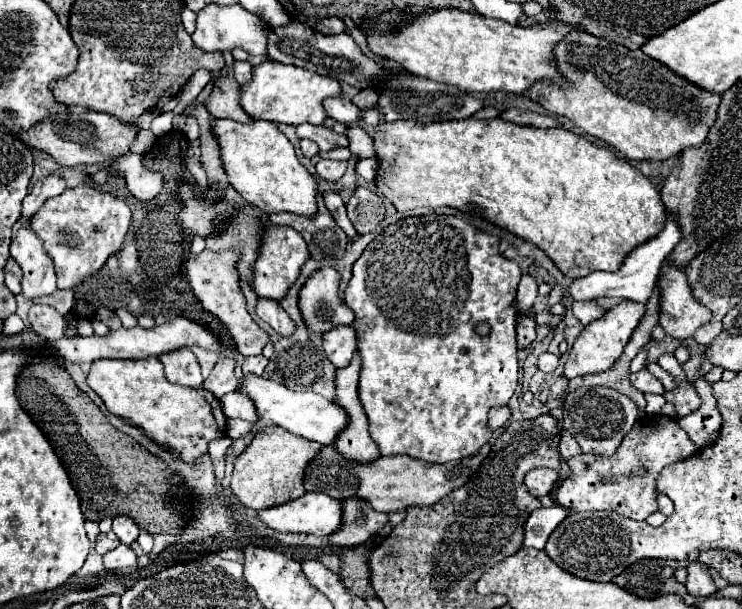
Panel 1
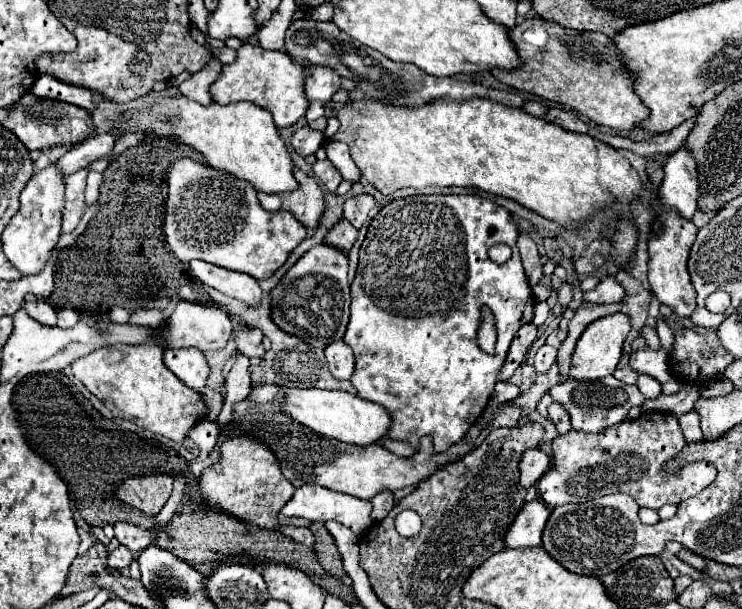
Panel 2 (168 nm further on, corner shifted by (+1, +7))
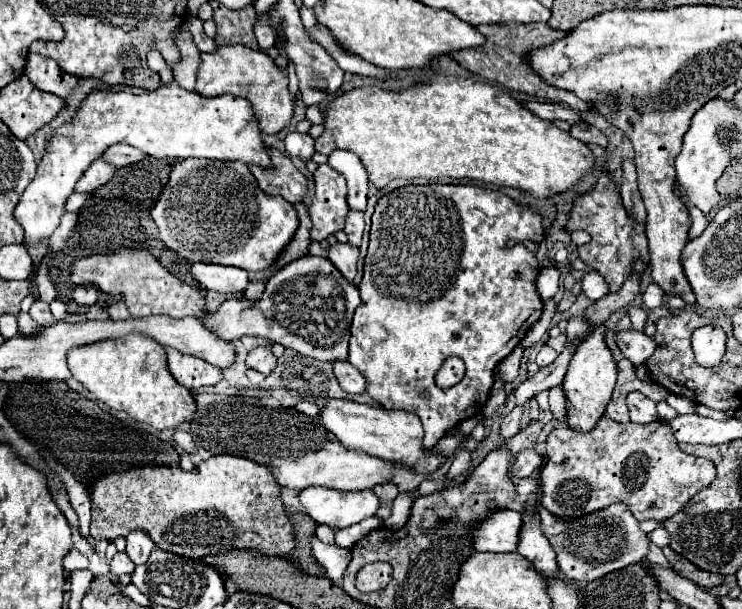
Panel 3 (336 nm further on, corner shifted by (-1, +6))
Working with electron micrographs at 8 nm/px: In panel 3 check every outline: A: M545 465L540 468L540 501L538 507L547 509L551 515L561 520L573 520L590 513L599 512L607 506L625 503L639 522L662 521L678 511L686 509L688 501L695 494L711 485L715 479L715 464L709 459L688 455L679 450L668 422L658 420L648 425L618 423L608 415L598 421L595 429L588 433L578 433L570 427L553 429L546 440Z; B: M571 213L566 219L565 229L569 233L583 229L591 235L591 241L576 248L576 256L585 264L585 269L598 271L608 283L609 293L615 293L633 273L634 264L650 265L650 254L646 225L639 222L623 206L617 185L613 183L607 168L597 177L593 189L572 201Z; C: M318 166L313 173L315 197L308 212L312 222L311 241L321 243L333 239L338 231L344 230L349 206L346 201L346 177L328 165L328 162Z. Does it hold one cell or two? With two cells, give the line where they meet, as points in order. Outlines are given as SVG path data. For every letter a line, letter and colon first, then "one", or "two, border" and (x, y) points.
A: one
B: one
C: one

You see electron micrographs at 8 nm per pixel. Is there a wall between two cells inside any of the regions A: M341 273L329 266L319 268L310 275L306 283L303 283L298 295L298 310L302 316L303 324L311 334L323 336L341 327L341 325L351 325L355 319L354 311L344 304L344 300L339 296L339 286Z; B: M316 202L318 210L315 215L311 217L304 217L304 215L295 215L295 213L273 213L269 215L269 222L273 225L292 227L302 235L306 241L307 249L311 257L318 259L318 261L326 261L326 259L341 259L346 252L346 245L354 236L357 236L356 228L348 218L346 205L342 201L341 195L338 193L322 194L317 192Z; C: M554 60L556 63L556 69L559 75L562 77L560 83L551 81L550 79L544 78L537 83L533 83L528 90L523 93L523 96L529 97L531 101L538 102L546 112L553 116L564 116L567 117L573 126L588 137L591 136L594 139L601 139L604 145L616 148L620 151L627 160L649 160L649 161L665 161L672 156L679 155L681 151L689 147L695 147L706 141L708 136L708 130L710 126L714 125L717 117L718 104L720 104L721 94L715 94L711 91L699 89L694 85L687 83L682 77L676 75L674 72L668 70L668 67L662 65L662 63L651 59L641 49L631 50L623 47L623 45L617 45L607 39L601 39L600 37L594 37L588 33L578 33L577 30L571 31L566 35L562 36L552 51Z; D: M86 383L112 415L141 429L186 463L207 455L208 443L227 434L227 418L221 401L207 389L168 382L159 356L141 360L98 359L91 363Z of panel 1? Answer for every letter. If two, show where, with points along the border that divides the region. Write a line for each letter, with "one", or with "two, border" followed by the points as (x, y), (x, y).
A: one
B: two, border (323, 195), (323, 202), (331, 217), (349, 240)
C: one
D: one

